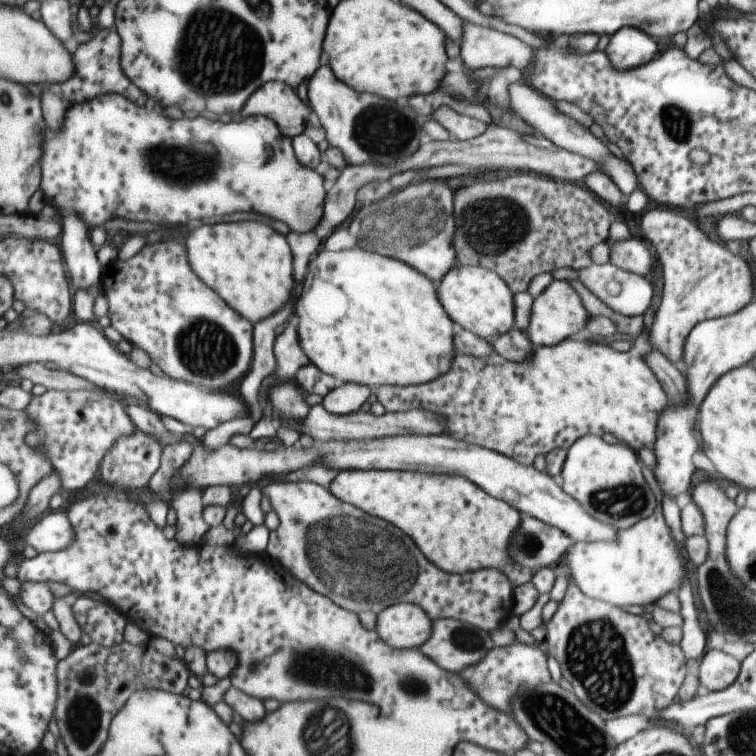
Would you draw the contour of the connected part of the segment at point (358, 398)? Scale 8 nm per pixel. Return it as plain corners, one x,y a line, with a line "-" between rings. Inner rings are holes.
337,384
322,397
321,406
334,415
348,415
362,410
361,404
369,398
367,386
360,384

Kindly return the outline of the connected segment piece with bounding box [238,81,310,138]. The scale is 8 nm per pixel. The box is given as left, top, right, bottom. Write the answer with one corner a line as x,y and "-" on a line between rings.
266,82
245,101
238,118
264,116
276,123
287,138
303,133
310,108
283,82

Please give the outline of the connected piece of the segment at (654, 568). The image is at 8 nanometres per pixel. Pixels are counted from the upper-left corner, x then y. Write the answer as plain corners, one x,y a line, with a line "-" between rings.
656,510
651,517
631,525
629,530
616,532
615,540
611,542
605,540
573,544
573,548
562,556
560,564
565,564
571,580
587,597
619,606
619,608
627,605
643,607
654,606
661,596
679,588
682,580
687,578
685,560
684,562
682,560
684,556
681,548
671,538
671,532
665,524
661,510

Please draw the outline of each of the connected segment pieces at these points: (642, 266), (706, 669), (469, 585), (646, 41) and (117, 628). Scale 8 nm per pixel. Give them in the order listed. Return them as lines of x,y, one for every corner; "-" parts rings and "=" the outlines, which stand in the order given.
633,237
611,242
608,250
610,263
621,270
631,274
641,274
643,278
653,271
653,262
647,246
643,246
=
709,648
694,666
699,684
709,691
727,689
740,674
740,662
719,648
=
272,478
271,480
266,480
264,483
259,485
260,493
265,494
269,498
271,510
275,512
279,520
279,525
275,530
268,531
268,542
265,547
266,554
273,562
278,562
289,574
292,574
294,579
300,579
301,582
305,583
305,586
312,587
317,594
325,595
325,598
330,598
337,606
345,608
345,610
353,611
359,614
361,611
371,611
375,613
380,613
381,610
388,609
389,606
393,606
394,603
413,603
421,607
421,610
425,611
431,618
431,620
443,620
443,619
457,619
463,623
467,623
471,626
476,626
481,628
481,630
489,632
497,627
497,624
501,620
505,620
511,612
511,585
508,578
505,578
505,574
501,574
498,570
477,570
476,573
467,574
449,574
448,571
442,571
440,567
437,567
434,563
430,563
425,555
413,545
413,548
409,550
405,546
403,540
407,540
407,536
393,528
391,523
385,522
384,519
377,518
375,515
366,513
365,511
359,510
356,506
352,504
341,502
340,499
333,495
328,487
319,486
317,483
308,482
303,485
299,485
297,482
279,482
278,478
=
625,26
621,34
613,34
603,52
608,54
609,62
615,70
629,70
631,66
649,62
657,52
657,44
641,30
=
84,594
75,599
72,609
79,626
93,641
112,647
124,640
124,616
113,605

